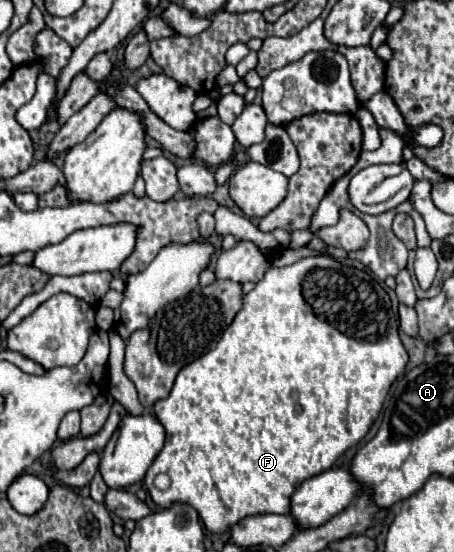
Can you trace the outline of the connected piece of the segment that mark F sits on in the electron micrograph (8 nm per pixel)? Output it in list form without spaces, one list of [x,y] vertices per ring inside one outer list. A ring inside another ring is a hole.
[[[310,256],[310,258],[302,258],[300,262],[296,262],[292,266],[270,268],[264,274],[264,278],[256,284],[256,288],[244,296],[242,310],[236,314],[234,322],[226,328],[226,332],[222,334],[216,348],[210,350],[208,354],[200,356],[198,360],[190,362],[188,366],[184,366],[174,382],[174,388],[168,394],[168,398],[158,400],[154,404],[154,414],[166,428],[166,444],[164,444],[162,452],[154,458],[154,462],[148,468],[146,478],[144,478],[150,498],[154,500],[156,506],[162,506],[162,508],[170,508],[176,502],[190,504],[200,514],[204,526],[214,534],[228,532],[238,520],[242,520],[246,516],[268,514],[268,512],[290,514],[290,500],[292,500],[292,494],[296,492],[296,488],[304,480],[332,468],[334,462],[350,446],[356,446],[368,434],[372,422],[382,412],[382,404],[384,404],[384,398],[386,398],[392,382],[404,372],[406,364],[408,364],[408,354],[406,354],[406,350],[400,342],[400,336],[398,336],[398,320],[392,312],[390,298],[388,298],[386,290],[368,272],[358,270],[354,266],[344,266],[330,256]],[[156,474],[168,474],[170,482],[172,482],[170,488],[158,490],[154,486]]]

